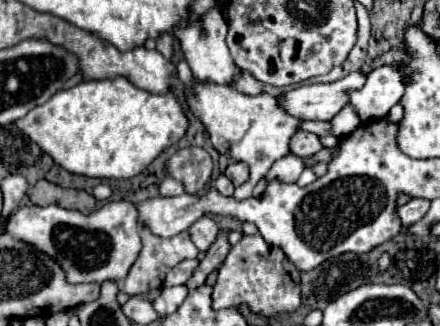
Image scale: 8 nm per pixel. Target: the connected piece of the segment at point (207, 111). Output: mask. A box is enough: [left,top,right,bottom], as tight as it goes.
[188,83,302,199]

